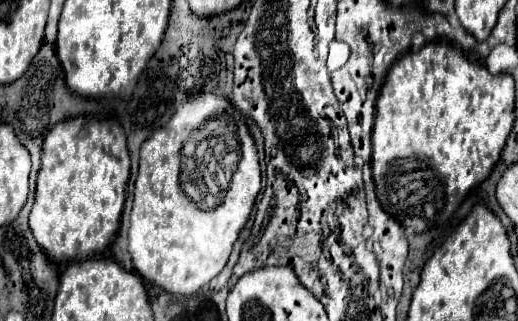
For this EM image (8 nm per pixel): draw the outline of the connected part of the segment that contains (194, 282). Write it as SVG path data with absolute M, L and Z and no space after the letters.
M203 94L183 102L171 120L157 128L141 148L139 176L129 226L129 254L135 270L171 294L195 294L227 264L239 232L249 220L261 190L257 146L241 112L223 96Z

